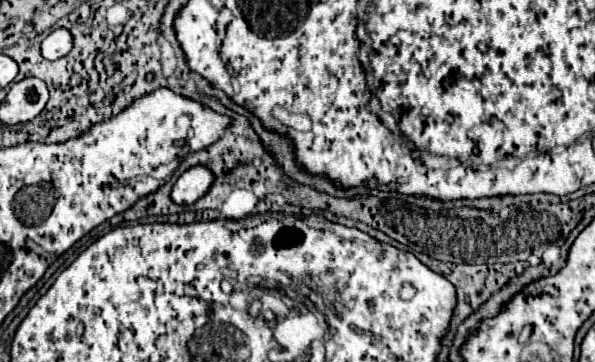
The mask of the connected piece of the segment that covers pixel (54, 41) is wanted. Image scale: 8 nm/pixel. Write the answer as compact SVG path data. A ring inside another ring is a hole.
M55 29L51 35L43 39L43 45L41 45L41 53L49 61L65 57L71 49L73 49L73 37L67 29Z

